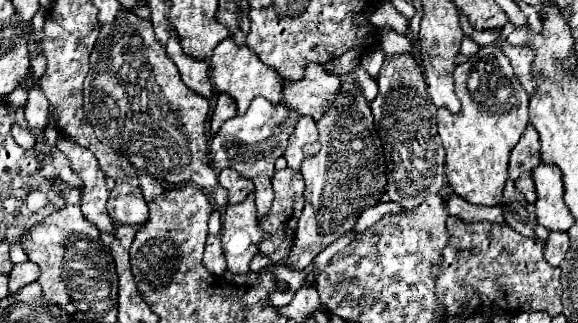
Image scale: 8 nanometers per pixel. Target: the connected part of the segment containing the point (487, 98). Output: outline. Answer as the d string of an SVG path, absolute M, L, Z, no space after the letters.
M507 22L496 42L480 46L478 54L456 66L454 88L462 102L460 112L452 114L448 108L438 108L436 112L438 134L446 148L446 178L460 198L478 206L500 204L504 182L508 178L508 154L528 126L528 92L514 74L500 44L500 40L506 40L514 28L511 22Z

